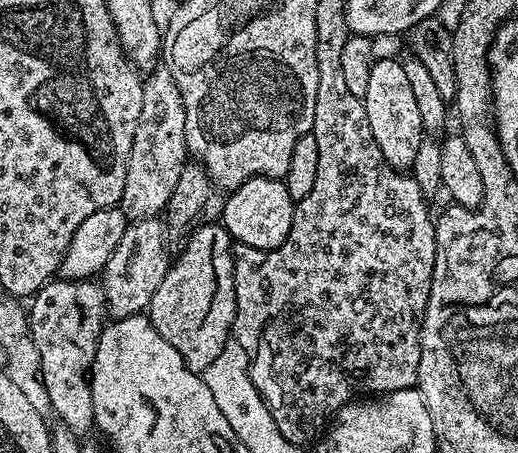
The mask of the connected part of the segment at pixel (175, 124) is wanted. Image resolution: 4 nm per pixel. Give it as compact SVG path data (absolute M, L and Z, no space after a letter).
M154 67L143 83L143 110L139 110L139 126L135 126L135 138L131 142L131 154L127 158L127 182L123 186L119 205L130 221L157 218L166 211L168 199L178 185L179 174L182 173L188 156L189 147L185 137L185 110L181 91L173 75L169 73L168 67Z

